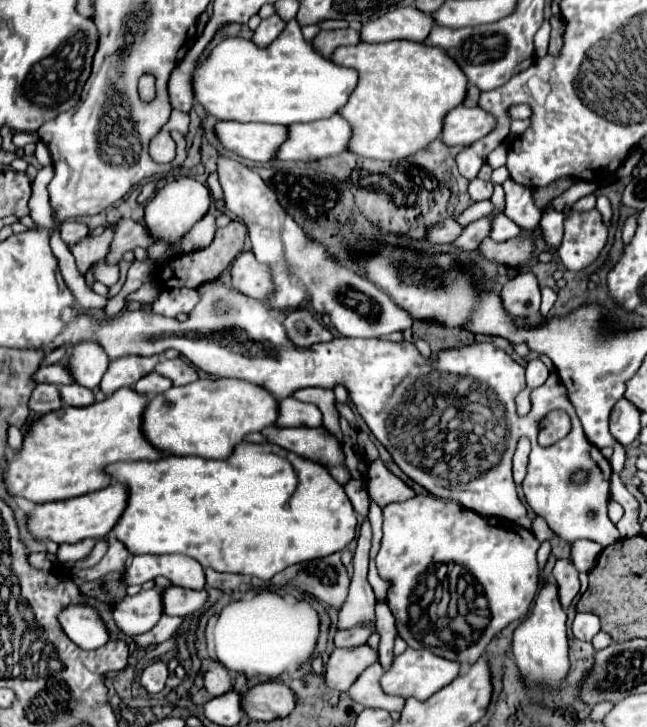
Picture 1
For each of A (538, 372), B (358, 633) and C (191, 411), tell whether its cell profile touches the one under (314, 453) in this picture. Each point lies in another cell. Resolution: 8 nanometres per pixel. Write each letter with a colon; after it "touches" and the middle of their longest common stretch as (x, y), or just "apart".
A: apart
B: apart
C: touches (267, 426)

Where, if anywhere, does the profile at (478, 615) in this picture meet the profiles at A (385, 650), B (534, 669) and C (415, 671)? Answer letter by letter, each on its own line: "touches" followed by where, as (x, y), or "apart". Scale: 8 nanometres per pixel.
A: touches (393, 616)
B: touches (531, 604)
C: touches (436, 654)

